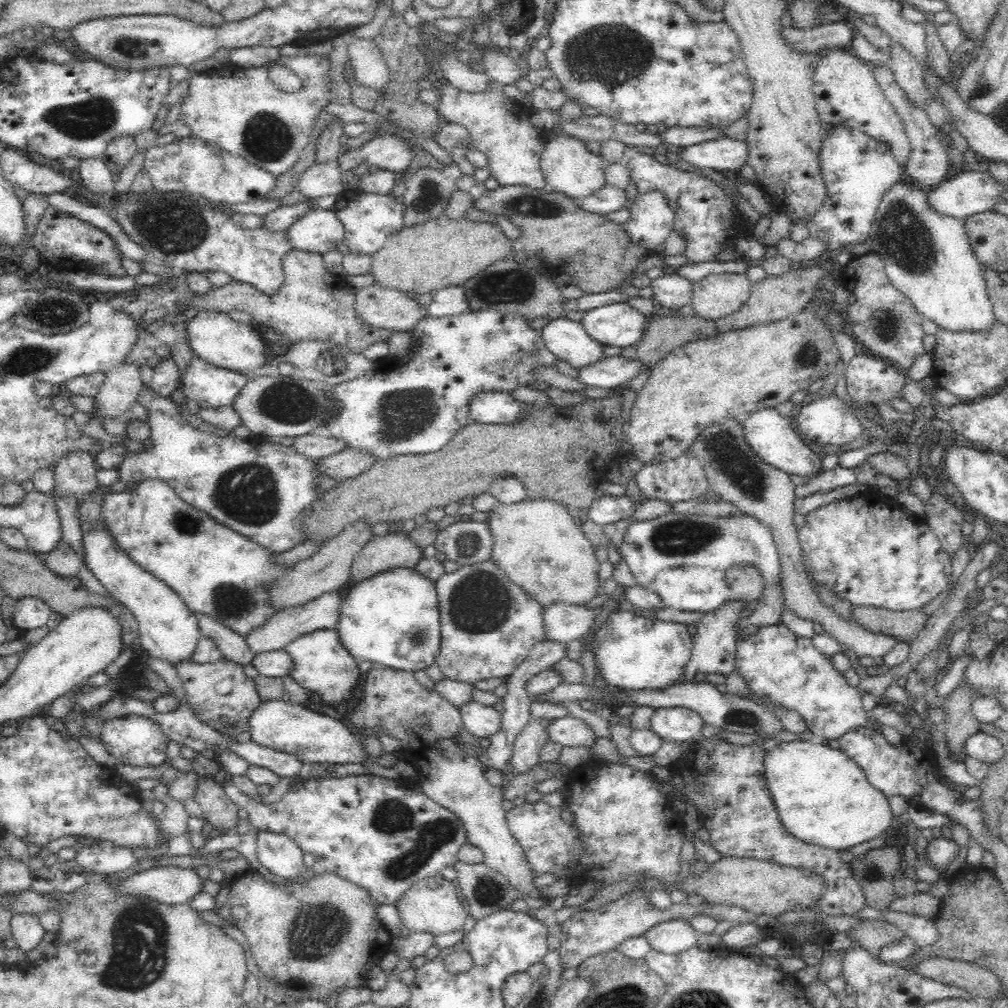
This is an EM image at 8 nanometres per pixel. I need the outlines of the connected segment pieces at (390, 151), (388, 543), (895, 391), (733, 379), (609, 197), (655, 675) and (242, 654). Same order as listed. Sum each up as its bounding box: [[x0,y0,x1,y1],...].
[[338,136,414,176],[349,532,423,585],[844,351,908,406],[625,312,841,464],[576,182,628,215],[592,611,693,690],[196,613,256,665]]

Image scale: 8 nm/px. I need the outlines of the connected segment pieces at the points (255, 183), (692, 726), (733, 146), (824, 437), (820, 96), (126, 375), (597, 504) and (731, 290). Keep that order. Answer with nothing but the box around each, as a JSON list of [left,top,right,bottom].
[[142,137,276,204],[649,707,704,742],[679,137,748,176],[796,396,864,448],[811,47,911,168],[91,363,145,424],[588,495,636,528],[691,274,751,318]]

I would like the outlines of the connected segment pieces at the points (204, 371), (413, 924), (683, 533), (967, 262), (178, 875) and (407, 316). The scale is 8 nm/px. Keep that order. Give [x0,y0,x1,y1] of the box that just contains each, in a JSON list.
[[180,356,249,408],[394,873,467,936],[618,512,785,627],[871,176,996,331],[118,865,204,904],[355,283,427,332]]

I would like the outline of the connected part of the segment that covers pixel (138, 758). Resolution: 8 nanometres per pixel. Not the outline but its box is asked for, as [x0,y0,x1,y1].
[100,714,169,766]

